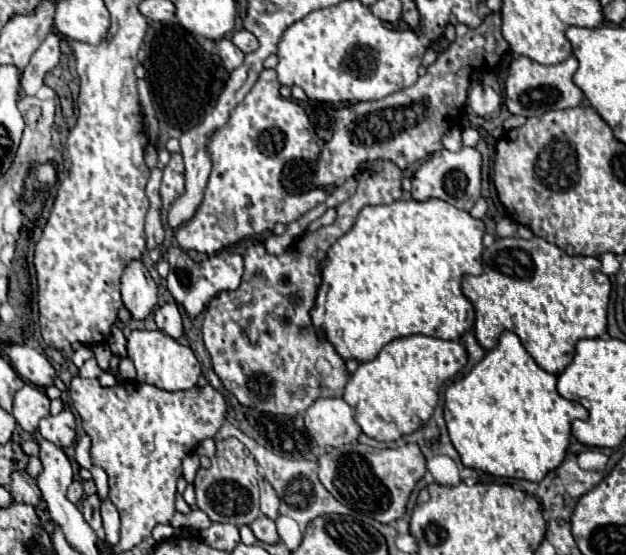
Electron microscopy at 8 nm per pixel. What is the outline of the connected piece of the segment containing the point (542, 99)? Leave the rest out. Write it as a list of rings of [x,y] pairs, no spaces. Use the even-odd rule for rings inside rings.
[[[519,56],[513,60],[509,68],[509,78],[505,82],[505,106],[511,114],[521,114],[521,116],[539,116],[549,110],[559,110],[559,108],[571,108],[579,106],[583,102],[583,92],[573,84],[573,74],[577,72],[579,62],[575,56],[567,58],[561,64],[545,66],[539,64],[527,56]]]

